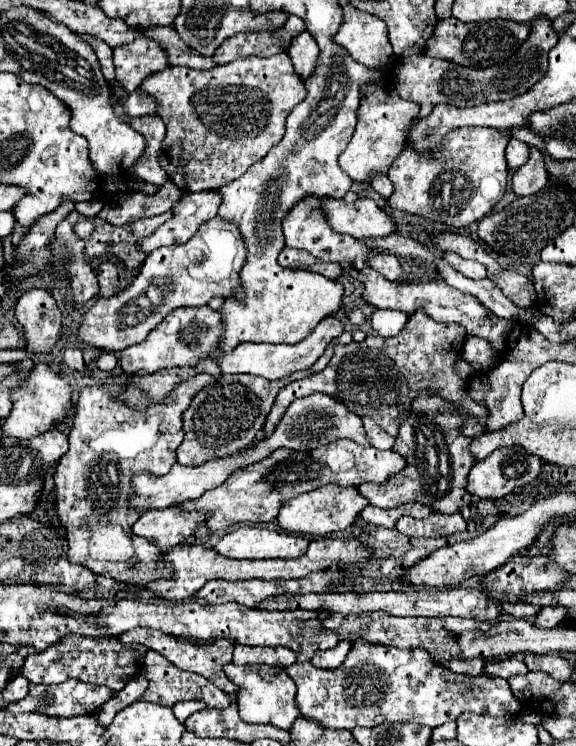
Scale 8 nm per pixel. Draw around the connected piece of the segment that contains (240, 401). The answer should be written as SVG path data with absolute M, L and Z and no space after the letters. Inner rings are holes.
M344 332L342 336L334 338L330 342L330 346L326 348L326 352L318 358L318 362L312 368L294 372L288 378L268 382L268 380L264 380L260 376L252 376L252 374L222 374L216 382L208 384L208 388L202 388L192 398L192 404L188 406L188 410L182 416L186 436L176 452L178 462L184 466L200 466L212 458L222 458L222 456L228 456L228 454L248 448L252 444L252 440L256 440L256 436L260 434L260 428L264 428L264 420L266 420L268 412L272 410L272 404L274 404L280 388L284 388L288 382L308 378L316 370L322 370L330 362L330 358L334 354L334 346L338 342L344 342L344 344L352 342L352 334ZM238 384L244 388L246 394L238 394Z

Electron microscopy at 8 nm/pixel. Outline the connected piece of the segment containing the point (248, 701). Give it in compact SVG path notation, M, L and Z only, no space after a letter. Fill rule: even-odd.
M230 662L224 666L224 674L238 686L236 704L242 720L252 724L272 724L278 728L290 728L300 716L300 710L296 708L296 686L294 680L284 672L284 668L266 664L236 666Z

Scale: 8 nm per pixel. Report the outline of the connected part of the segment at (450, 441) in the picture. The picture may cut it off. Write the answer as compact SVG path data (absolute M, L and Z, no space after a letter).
M420 394L412 404L412 412L402 420L394 444L394 450L406 458L408 466L404 468L404 472L396 474L382 486L358 486L360 494L378 508L396 508L400 504L420 502L440 514L460 512L460 508L464 504L470 504L472 498L466 492L466 476L474 466L474 458L468 450L472 438L466 438L458 430L464 418L470 416L466 412L460 412L456 404L440 398L438 394Z

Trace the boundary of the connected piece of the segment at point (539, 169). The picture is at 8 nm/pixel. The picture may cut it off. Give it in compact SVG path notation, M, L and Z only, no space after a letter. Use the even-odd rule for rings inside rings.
M530 148L530 158L524 166L520 166L512 176L512 190L516 196L536 194L548 182L548 170L544 164L544 156L538 148Z

